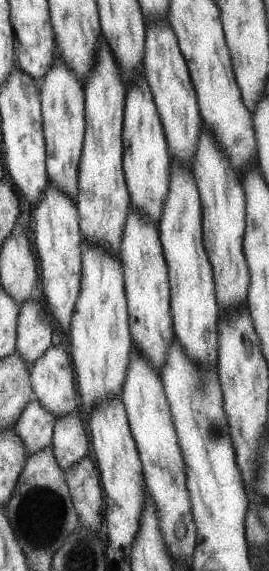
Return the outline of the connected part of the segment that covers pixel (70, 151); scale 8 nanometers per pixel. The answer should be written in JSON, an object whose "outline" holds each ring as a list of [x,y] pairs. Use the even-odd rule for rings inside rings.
{"outline":[[[54,54],[38,89],[45,147],[45,170],[49,182],[69,198],[77,196],[77,167],[84,135],[84,94],[79,80]]]}

